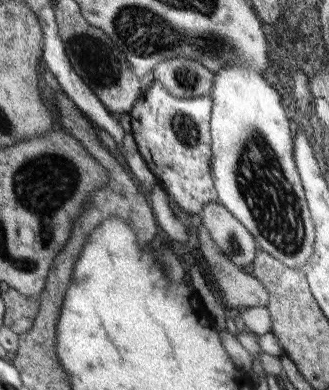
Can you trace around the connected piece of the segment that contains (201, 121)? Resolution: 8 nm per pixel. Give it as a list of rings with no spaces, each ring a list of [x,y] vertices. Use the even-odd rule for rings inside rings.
[[[155,80],[129,112],[137,150],[168,196],[173,196],[180,208],[189,214],[200,214],[206,203],[219,202],[211,173],[212,105],[211,95],[176,98],[168,93],[162,82]]]

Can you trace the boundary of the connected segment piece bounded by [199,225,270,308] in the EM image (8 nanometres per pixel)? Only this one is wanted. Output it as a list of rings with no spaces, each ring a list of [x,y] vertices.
[[[204,225],[199,227],[199,242],[200,252],[208,262],[210,275],[214,276],[224,294],[224,306],[228,308],[238,308],[242,305],[248,308],[268,306],[270,300],[268,289],[256,280],[254,275],[243,272],[242,268],[226,258],[226,255],[214,244]]]

